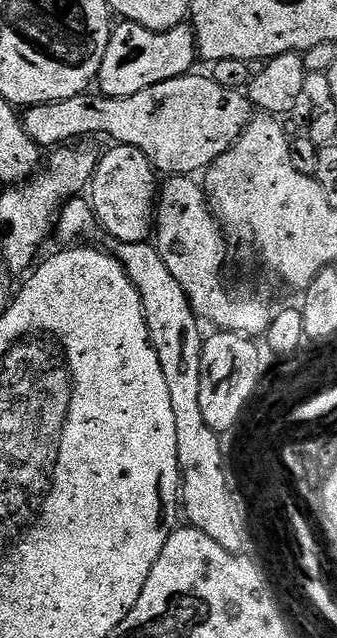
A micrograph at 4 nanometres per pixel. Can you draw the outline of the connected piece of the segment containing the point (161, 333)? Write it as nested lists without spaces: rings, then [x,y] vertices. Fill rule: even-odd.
[[[153,242],[138,244],[118,243],[116,258],[130,274],[130,280],[140,293],[144,305],[144,317],[148,325],[150,343],[160,357],[160,369],[164,369],[164,381],[168,381],[168,393],[172,397],[172,413],[176,413],[176,449],[180,472],[180,503],[189,526],[199,527],[214,541],[220,541],[229,551],[242,546],[242,538],[248,535],[242,527],[238,508],[234,508],[227,488],[231,476],[226,475],[228,459],[220,453],[219,432],[208,429],[204,413],[200,410],[200,373],[202,372],[202,344],[204,331],[198,328],[200,319],[194,314],[180,282],[173,277]]]

